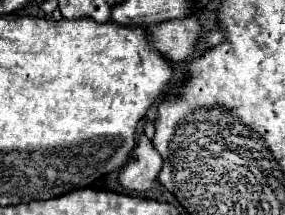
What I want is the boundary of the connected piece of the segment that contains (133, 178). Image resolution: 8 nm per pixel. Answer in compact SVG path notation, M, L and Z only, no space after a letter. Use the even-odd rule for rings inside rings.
M141 136L137 140L135 150L129 156L129 162L123 166L119 174L119 182L127 190L147 192L157 180L161 166L163 166L163 158L157 154L157 150L147 140L147 136Z

